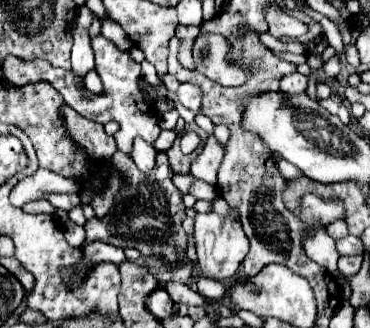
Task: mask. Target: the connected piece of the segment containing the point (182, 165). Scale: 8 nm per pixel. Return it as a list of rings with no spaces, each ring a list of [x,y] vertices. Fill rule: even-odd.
[[[176,138],[174,146],[172,146],[166,154],[168,154],[168,160],[170,160],[170,168],[172,168],[174,172],[182,172],[182,174],[188,174],[188,172],[190,172],[190,164],[192,164],[192,160],[196,158],[196,152],[190,154],[190,156],[184,156],[184,154],[180,152],[180,138]]]

